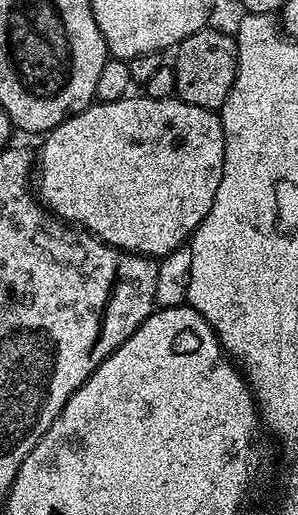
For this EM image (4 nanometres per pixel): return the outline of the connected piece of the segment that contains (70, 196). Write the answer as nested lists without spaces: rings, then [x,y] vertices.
[[[145,93],[140,99],[128,97],[112,103],[94,102],[81,113],[69,117],[61,125],[46,132],[42,136],[43,144],[37,151],[37,195],[44,207],[53,215],[59,216],[64,223],[95,235],[102,243],[117,247],[123,252],[134,252],[150,257],[164,257],[173,253],[178,247],[184,246],[195,234],[201,221],[213,209],[213,197],[217,197],[217,185],[221,185],[223,162],[225,161],[225,133],[222,118],[209,109],[201,109],[197,105],[189,105],[184,99],[172,97],[169,99],[150,99]]]

